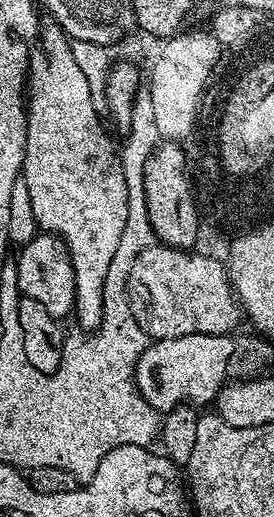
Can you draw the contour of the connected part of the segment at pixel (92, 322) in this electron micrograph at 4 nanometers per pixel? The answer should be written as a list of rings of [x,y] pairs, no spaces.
[[[57,25],[43,26],[40,31],[42,35],[42,52],[39,55],[31,54],[28,59],[28,90],[24,95],[26,104],[26,148],[24,149],[24,161],[22,162],[22,173],[20,179],[27,183],[28,194],[32,201],[32,212],[35,213],[37,226],[43,232],[57,235],[66,245],[66,251],[70,254],[74,280],[76,281],[76,297],[74,298],[73,318],[78,318],[78,323],[83,327],[83,332],[93,333],[97,331],[102,323],[102,310],[104,309],[104,285],[112,265],[112,257],[116,257],[116,249],[120,249],[120,237],[124,237],[124,225],[128,221],[128,184],[125,181],[124,169],[122,168],[122,157],[119,148],[110,140],[102,119],[98,116],[98,106],[88,87],[88,80],[84,72],[76,65],[76,60],[70,48],[71,40],[65,31]]]

